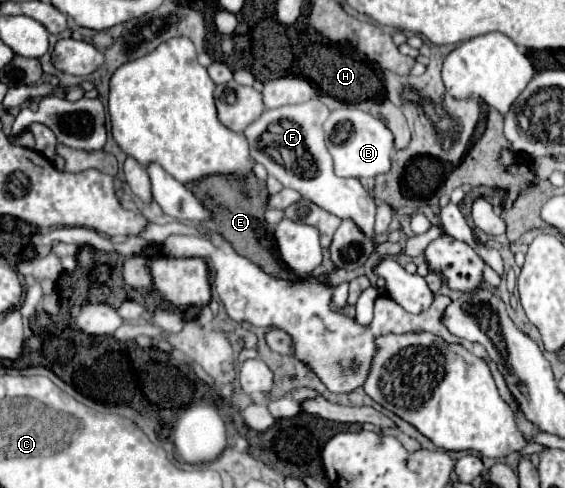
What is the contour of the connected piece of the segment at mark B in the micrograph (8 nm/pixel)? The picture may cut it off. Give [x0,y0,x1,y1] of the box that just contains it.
[323,105,393,177]

